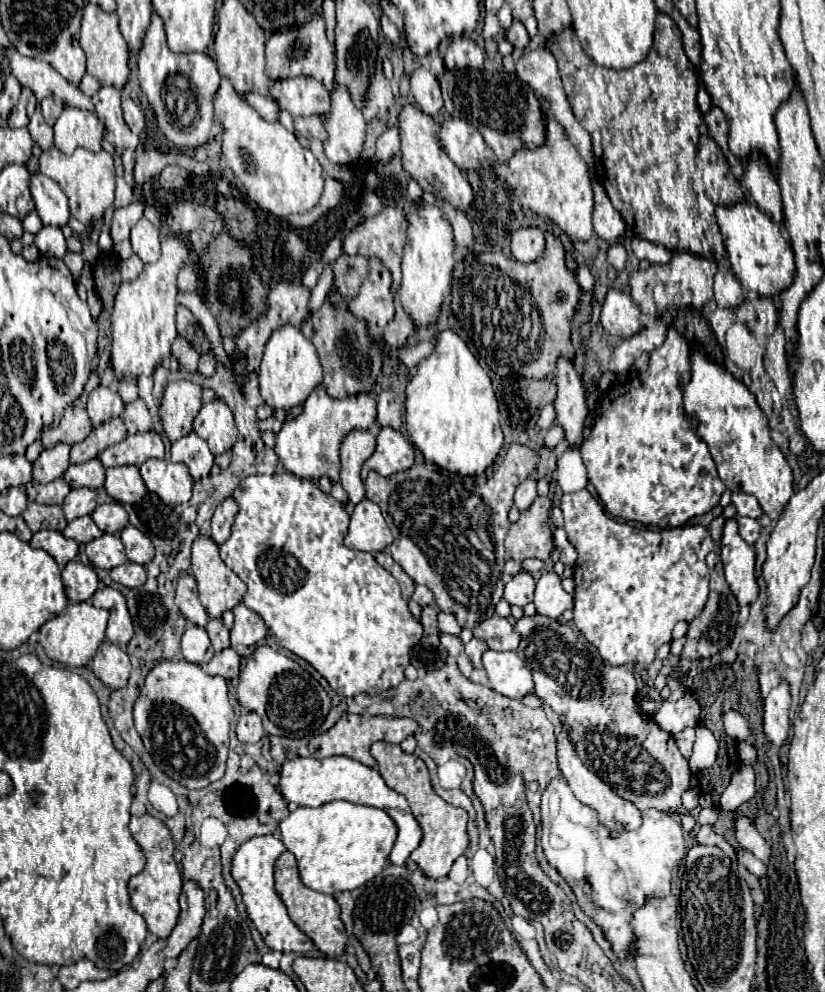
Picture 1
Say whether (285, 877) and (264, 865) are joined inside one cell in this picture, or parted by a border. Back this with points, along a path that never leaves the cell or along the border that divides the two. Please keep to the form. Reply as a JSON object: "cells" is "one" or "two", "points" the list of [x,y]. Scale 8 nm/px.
{"cells":"two","points":[[287,851],[276,862],[274,870],[275,887],[288,909],[290,918],[304,934],[307,934],[314,941],[316,949]]}

